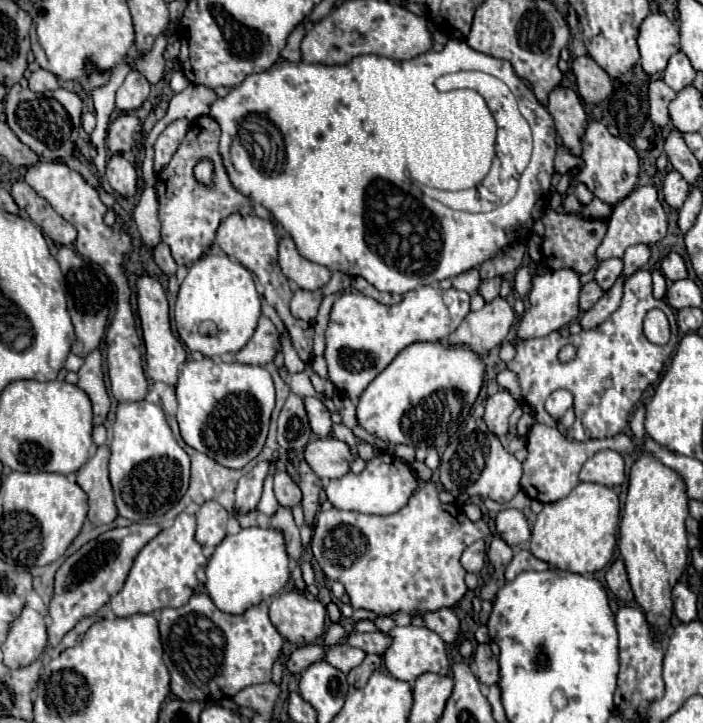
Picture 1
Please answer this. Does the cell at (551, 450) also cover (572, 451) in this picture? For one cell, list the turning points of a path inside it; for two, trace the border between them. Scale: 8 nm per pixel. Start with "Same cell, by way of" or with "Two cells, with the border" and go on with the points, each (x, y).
Same cell, by way of (563, 445)

